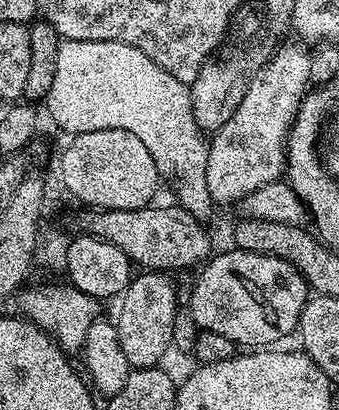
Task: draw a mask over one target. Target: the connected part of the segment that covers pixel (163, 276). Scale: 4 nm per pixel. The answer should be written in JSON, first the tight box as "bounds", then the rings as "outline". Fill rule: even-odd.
{"bounds":[115,271,181,369],"outline":[[[163,271],[140,272],[132,276],[126,291],[121,294],[115,326],[121,339],[121,351],[125,351],[125,359],[129,359],[132,369],[156,368],[167,349],[172,348],[173,319],[181,312],[181,305],[175,285],[167,277],[170,276]]]}

